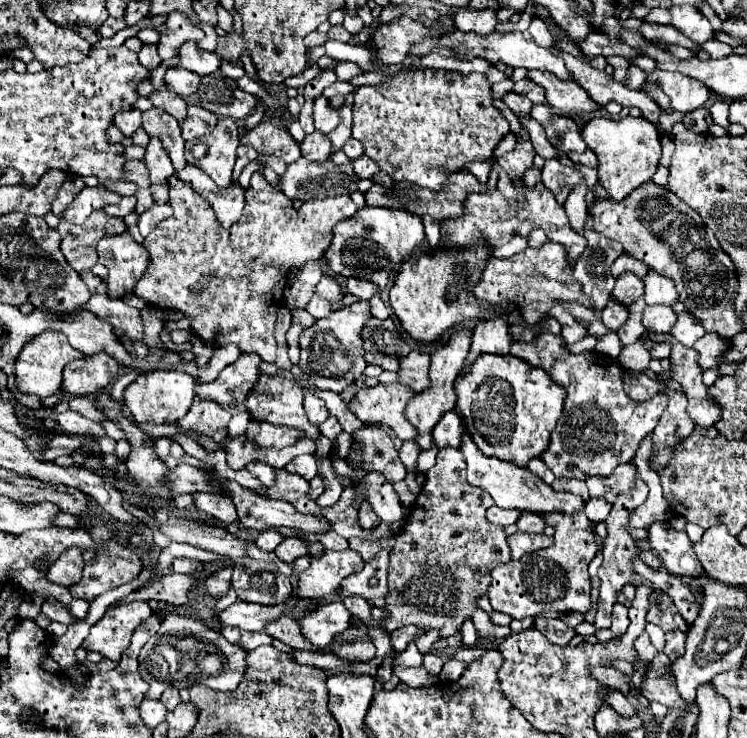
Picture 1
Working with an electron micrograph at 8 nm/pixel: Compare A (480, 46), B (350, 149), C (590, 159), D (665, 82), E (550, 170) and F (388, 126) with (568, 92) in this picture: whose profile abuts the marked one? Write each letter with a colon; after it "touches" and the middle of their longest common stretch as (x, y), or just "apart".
A: touches (550, 72)
B: apart
C: apart
D: apart
E: apart
F: apart

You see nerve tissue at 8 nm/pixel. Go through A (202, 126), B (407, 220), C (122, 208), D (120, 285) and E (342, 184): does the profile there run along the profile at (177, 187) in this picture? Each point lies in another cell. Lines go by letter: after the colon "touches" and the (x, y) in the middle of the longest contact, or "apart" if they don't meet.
A: apart
B: touches (333, 227)
C: apart
D: touches (145, 269)
E: touches (326, 197)

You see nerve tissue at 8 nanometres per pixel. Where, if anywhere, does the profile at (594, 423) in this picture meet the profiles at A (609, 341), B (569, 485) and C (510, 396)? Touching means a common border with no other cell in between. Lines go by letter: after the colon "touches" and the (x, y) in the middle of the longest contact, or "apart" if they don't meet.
A: touches (607, 358)
B: touches (570, 478)
C: touches (555, 384)

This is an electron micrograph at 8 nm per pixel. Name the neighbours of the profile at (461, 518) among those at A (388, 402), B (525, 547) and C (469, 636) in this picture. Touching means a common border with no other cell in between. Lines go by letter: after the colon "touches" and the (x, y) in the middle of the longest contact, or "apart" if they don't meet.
A: apart
B: touches (509, 547)
C: touches (462, 622)

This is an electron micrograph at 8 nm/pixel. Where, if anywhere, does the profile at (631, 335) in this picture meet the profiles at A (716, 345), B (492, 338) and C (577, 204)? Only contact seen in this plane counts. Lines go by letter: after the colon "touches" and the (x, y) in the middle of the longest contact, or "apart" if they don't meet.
A: apart
B: apart
C: apart

